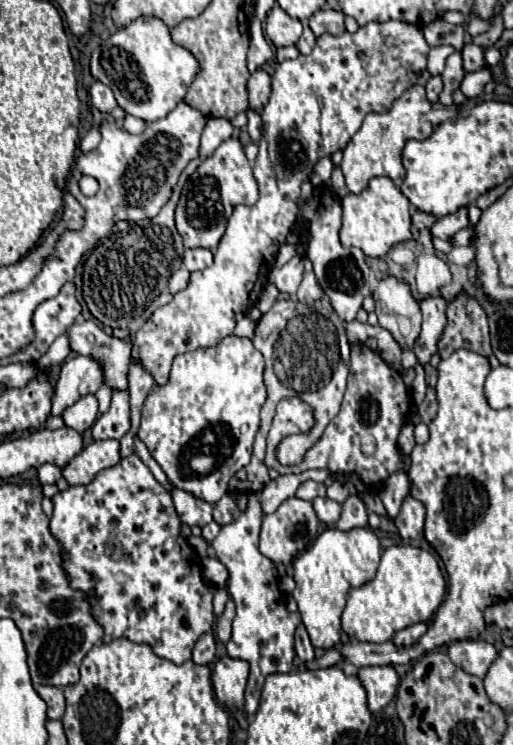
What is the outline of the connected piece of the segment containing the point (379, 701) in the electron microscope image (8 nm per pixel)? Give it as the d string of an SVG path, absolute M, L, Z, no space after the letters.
M375 665L375 667L363 667L359 669L357 677L361 679L363 687L367 689L367 705L375 713L389 705L389 701L395 697L399 675L395 667L391 665Z

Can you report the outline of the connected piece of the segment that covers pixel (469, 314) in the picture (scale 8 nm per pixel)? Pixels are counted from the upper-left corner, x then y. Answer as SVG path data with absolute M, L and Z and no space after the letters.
M461 291L447 305L447 327L437 347L443 357L453 353L455 349L469 349L485 357L493 353L489 343L487 315L477 299L471 297L467 291Z

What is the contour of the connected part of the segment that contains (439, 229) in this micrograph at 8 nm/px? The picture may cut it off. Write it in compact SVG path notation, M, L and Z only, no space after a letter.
M461 207L457 213L451 213L447 217L437 219L437 223L433 225L431 233L433 237L441 237L441 239L449 239L453 237L457 231L461 231L463 227L469 225L469 215L467 215L467 207Z

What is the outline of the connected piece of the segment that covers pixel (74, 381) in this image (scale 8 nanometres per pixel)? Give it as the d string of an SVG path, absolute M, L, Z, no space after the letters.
M79 357L65 361L55 385L51 415L61 415L65 407L73 405L87 393L95 393L103 383L105 377L101 375L101 363L97 363L97 359Z

